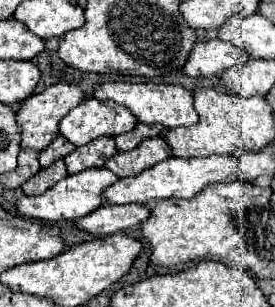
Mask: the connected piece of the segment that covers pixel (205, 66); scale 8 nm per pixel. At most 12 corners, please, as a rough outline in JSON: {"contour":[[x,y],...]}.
{"contour":[[226,41],[196,43],[180,69],[212,77],[244,63],[242,49]]}

